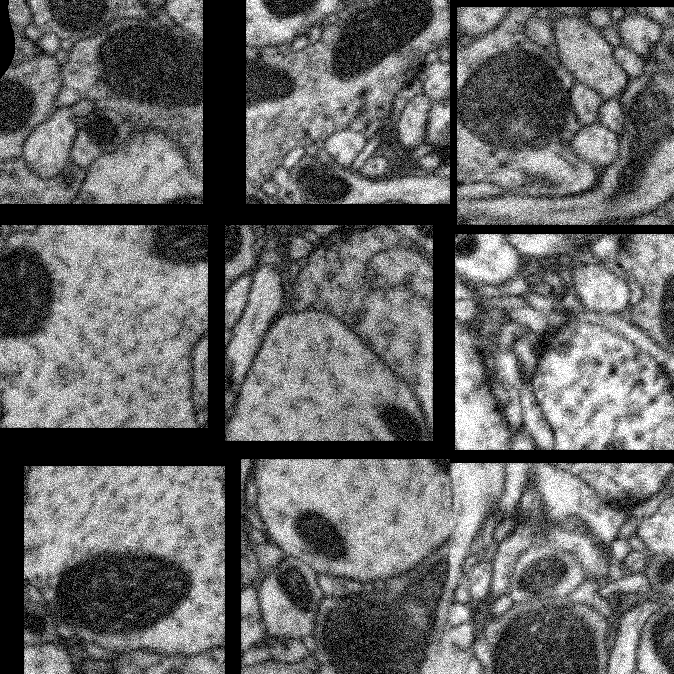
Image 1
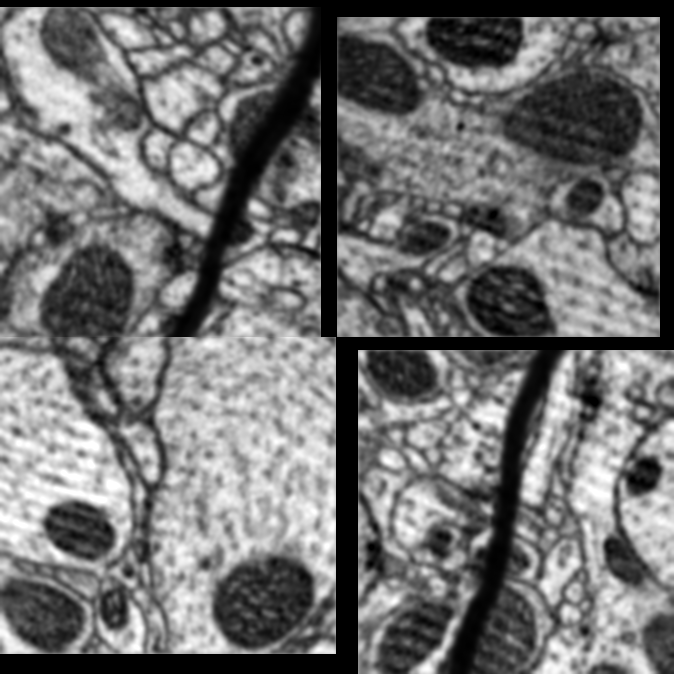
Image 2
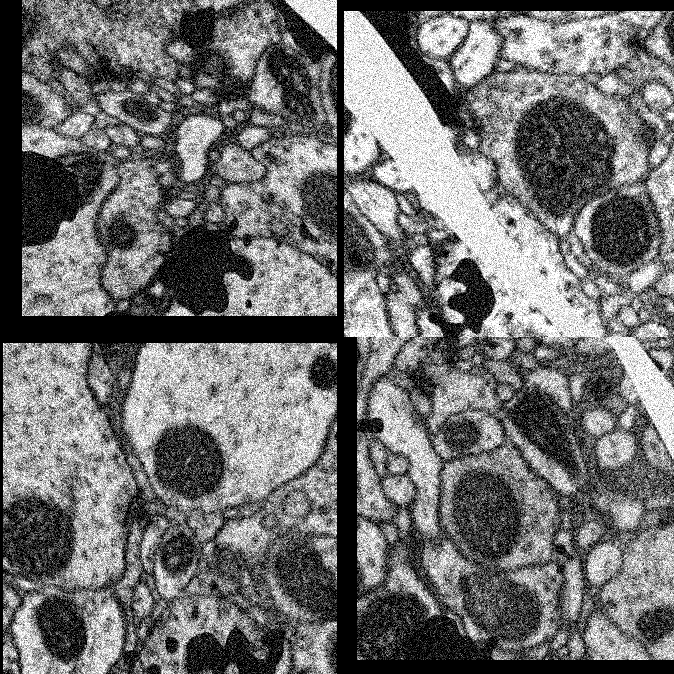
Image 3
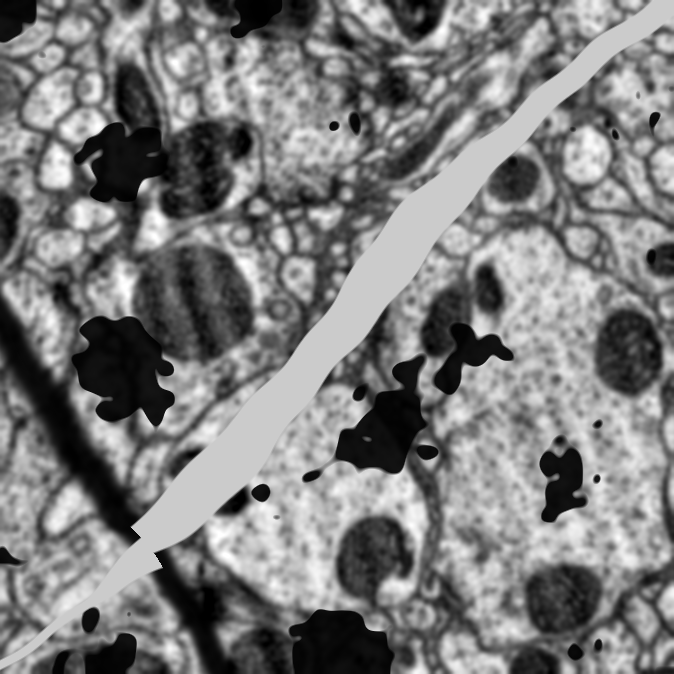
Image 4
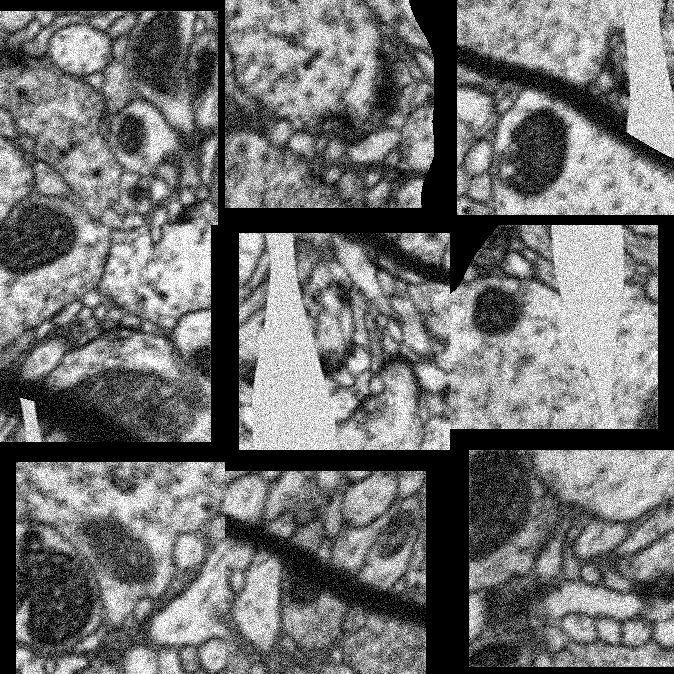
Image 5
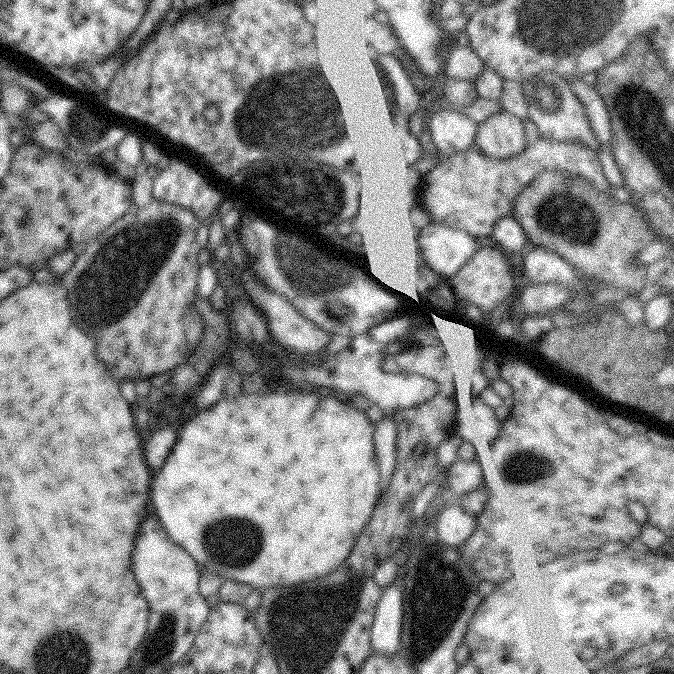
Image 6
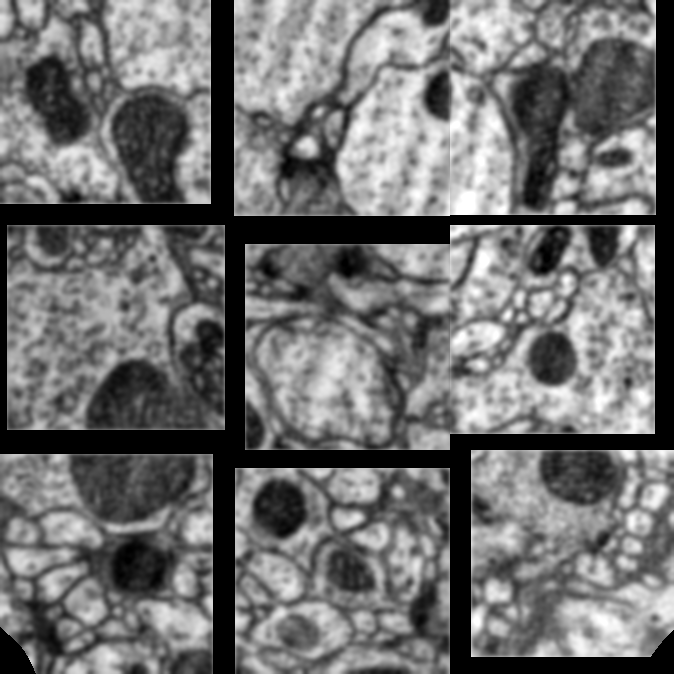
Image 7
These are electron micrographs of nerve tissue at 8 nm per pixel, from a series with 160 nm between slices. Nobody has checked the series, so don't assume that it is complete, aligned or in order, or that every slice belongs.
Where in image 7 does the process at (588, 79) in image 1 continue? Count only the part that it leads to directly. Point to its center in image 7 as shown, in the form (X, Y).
(283, 578)

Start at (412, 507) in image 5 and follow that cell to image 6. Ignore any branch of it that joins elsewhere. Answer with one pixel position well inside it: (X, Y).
(549, 102)

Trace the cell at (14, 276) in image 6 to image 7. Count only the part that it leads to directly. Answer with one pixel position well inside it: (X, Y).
(92, 46)

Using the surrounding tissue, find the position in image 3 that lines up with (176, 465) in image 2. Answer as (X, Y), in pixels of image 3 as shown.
(74, 410)

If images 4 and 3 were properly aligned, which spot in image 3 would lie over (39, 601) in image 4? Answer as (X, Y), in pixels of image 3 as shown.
(545, 521)

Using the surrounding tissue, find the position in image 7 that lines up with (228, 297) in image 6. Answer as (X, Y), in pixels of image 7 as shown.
(288, 274)

